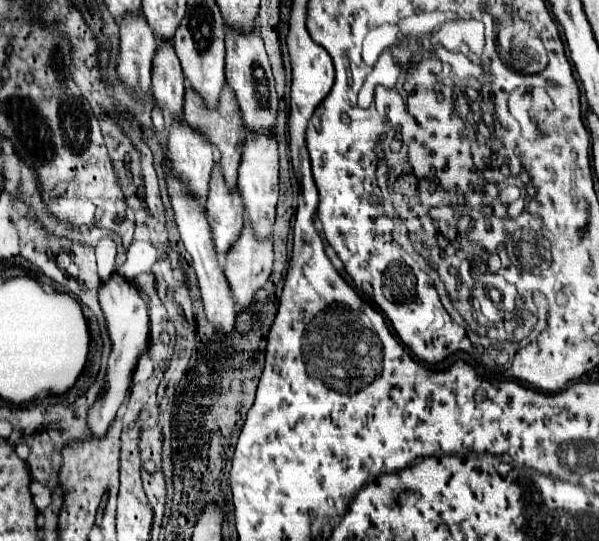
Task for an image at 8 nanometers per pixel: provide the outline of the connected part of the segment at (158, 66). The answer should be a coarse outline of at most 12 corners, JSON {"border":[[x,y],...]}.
{"border":[[173,41],[151,67],[153,97],[169,119],[183,115],[185,77]]}

